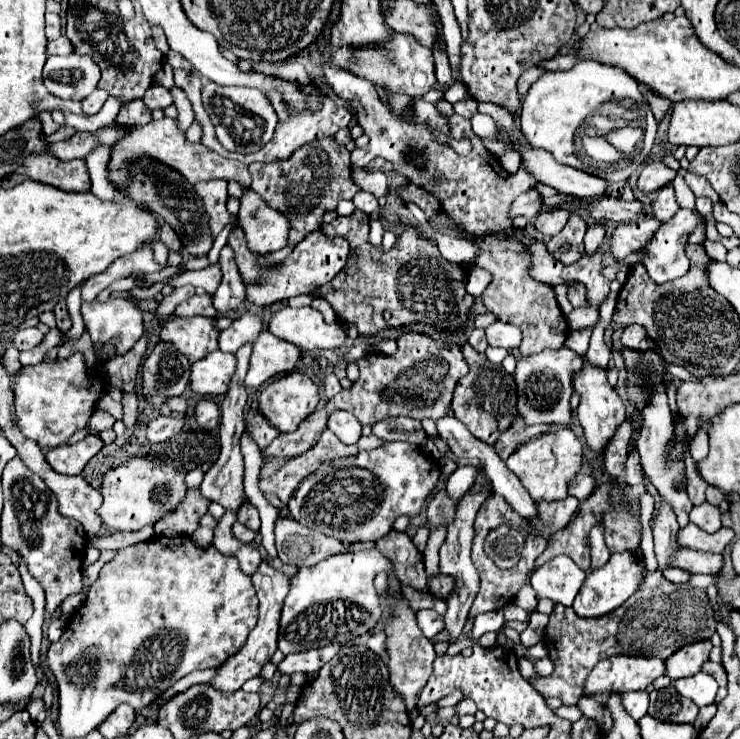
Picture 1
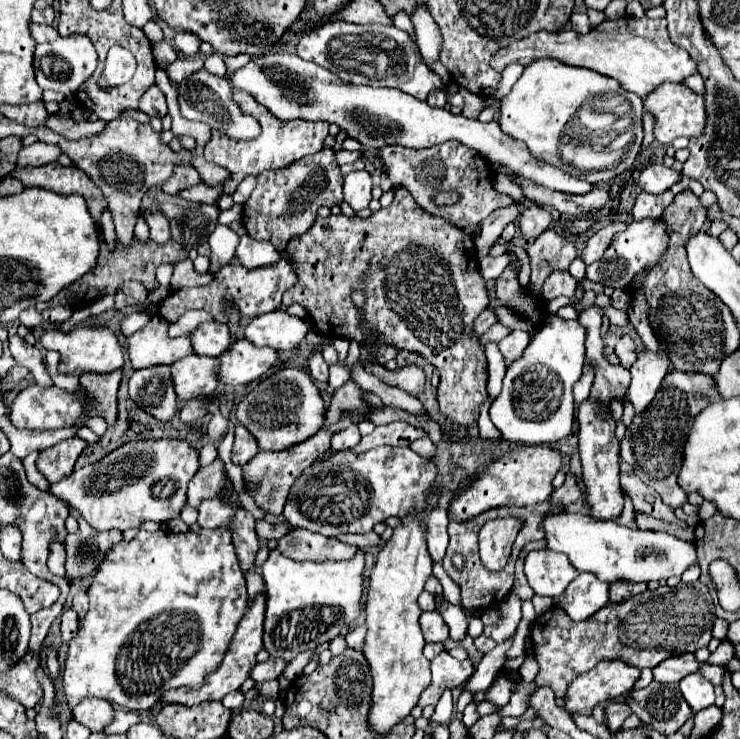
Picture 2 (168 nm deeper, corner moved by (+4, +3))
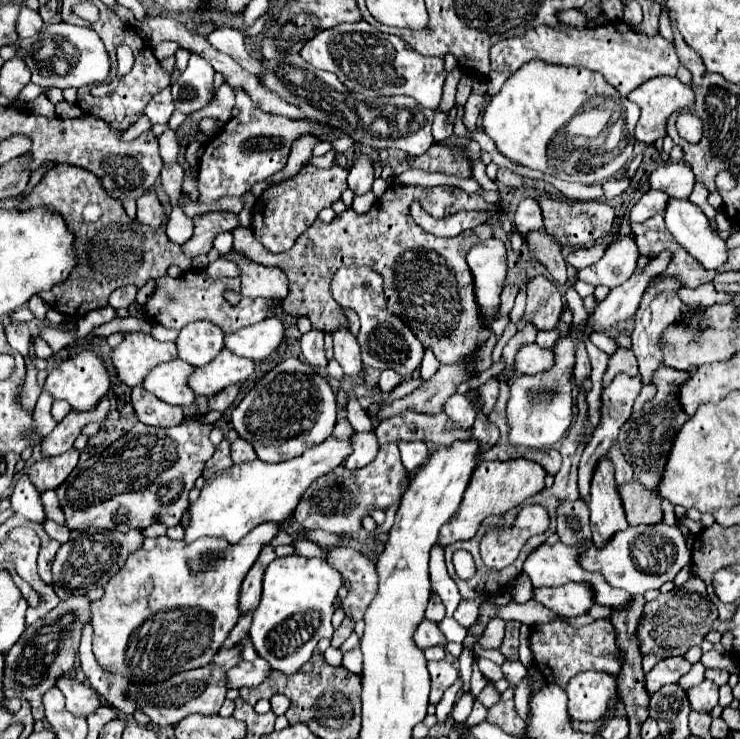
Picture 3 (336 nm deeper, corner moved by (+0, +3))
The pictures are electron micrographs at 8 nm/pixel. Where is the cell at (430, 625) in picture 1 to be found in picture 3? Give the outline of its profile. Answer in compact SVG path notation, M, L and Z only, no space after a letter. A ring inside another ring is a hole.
M424 618L420 622L420 626L418 626L416 634L414 634L414 640L416 640L416 644L422 650L428 648L428 646L446 646L446 642L448 642L446 636L442 634L442 630L438 628L438 624L432 622L432 620L428 620L428 618Z

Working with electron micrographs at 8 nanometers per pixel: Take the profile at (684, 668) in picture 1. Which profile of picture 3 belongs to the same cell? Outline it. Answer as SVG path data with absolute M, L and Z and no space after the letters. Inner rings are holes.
M668 658L668 660L660 660L648 674L646 674L646 688L648 692L656 692L666 684L676 684L684 674L688 674L692 668L692 664L684 658Z

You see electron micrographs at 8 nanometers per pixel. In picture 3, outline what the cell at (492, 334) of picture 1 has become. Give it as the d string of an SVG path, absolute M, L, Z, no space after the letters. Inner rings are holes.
M536 342L524 344L516 352L514 360L516 372L518 374L532 374L532 372L542 372L544 368L552 366L552 352L540 348Z

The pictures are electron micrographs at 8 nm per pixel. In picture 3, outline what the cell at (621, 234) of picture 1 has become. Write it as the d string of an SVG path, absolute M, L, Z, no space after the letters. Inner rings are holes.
M594 244L594 246L590 246L590 248L578 248L578 250L574 250L574 252L566 258L566 262L572 264L576 270L582 270L582 268L586 268L586 266L596 264L596 262L604 256L604 250L606 250L606 248L608 248L606 244Z

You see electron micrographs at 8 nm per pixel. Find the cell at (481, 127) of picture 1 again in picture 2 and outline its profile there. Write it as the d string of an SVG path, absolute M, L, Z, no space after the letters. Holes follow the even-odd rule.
M328 22L304 34L296 46L296 54L302 60L310 60L318 66L324 66L344 82L366 86L390 86L404 90L406 94L418 100L426 100L432 90L442 88L446 94L446 101L451 106L462 106L462 96L459 93L451 95L448 92L448 86L442 82L442 78L434 74L430 68L426 68L422 56L418 54L408 34L404 30L398 30L396 26Z

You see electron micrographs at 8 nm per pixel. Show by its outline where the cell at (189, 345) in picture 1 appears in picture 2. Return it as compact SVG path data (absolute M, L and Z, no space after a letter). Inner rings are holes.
M154 316L142 330L126 338L126 352L134 370L172 364L192 354L190 336L170 338L168 326L170 322L160 316Z

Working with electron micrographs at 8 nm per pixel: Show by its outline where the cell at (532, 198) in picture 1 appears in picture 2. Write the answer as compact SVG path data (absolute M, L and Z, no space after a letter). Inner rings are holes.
M514 202L512 206L506 206L506 208L500 208L498 212L492 212L480 226L480 236L474 240L476 244L476 252L480 258L488 256L492 244L498 240L500 232L504 230L504 226L508 222L512 222L514 218L518 216L518 204Z

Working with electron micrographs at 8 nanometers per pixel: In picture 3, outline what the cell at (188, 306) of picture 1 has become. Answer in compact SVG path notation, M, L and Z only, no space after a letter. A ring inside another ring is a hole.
M196 270L184 272L180 278L164 276L158 280L158 288L156 288L154 296L148 300L146 312L152 320L160 322L166 328L180 330L188 322L210 320L216 326L220 326L226 334L232 334L244 326L250 326L250 324L256 324L256 322L268 318L270 312L282 304L282 300L278 300L278 298L272 298L272 300L268 300L268 298L256 298L256 300L240 298L240 302L232 306L224 296L226 290L240 292L240 280L238 278L220 278L220 280L208 280L206 278L204 280L204 276L200 276Z

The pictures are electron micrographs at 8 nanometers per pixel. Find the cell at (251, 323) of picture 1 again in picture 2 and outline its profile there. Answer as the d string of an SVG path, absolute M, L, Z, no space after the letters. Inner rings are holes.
M204 322L192 334L192 350L198 356L220 356L231 344L231 334L225 324Z

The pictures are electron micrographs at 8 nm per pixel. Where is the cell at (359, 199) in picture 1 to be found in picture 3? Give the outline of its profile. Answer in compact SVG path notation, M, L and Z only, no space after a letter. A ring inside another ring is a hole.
M358 152L354 162L352 162L350 174L348 174L348 188L354 194L366 194L372 190L372 182L374 182L372 160L366 154Z

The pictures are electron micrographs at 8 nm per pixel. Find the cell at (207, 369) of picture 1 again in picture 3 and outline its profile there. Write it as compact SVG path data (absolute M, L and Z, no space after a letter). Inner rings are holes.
M180 358L156 366L144 380L144 388L156 394L160 400L176 406L190 406L196 400L188 380L196 368Z

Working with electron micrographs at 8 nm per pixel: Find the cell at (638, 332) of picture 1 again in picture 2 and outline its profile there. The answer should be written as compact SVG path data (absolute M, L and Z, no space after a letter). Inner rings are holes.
M622 336L614 348L614 354L620 358L620 366L622 368L630 368L636 360L636 342L632 340L632 336Z

